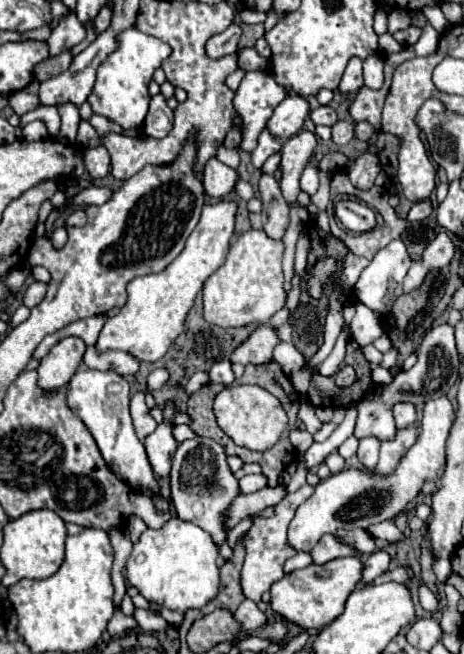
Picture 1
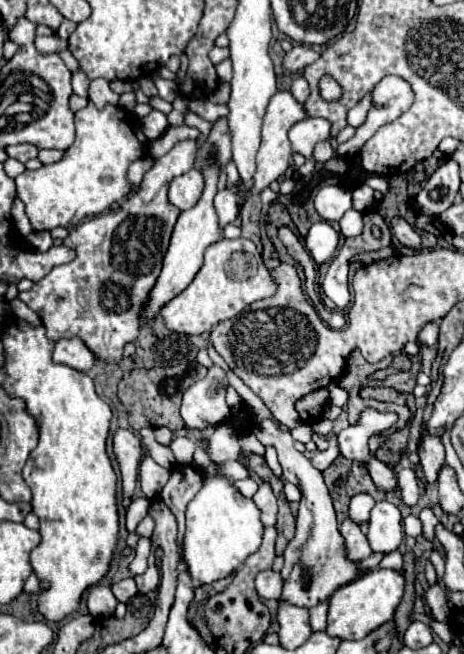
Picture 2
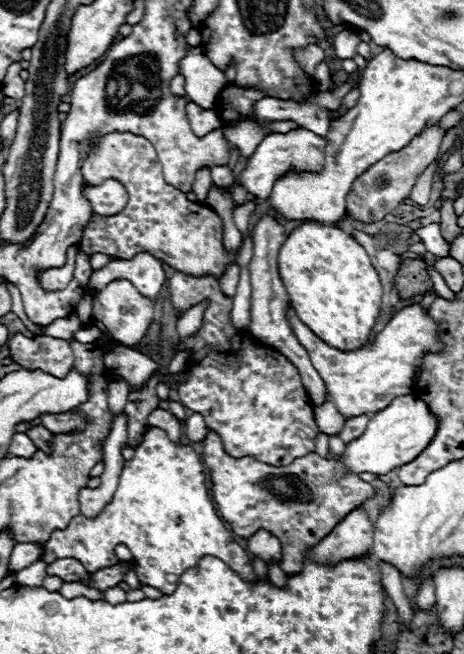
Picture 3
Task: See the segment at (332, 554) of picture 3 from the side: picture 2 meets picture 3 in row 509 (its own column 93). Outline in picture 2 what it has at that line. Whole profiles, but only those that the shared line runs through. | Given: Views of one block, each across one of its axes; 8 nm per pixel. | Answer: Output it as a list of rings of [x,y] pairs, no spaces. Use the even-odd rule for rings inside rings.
[[[78,338],[58,340],[56,346],[54,346],[54,352],[52,352],[52,360],[56,364],[64,364],[64,366],[76,368],[80,372],[86,372],[96,362],[94,354]]]

